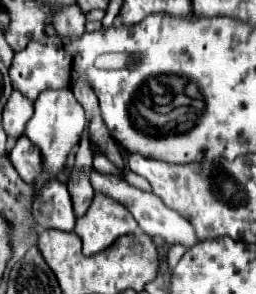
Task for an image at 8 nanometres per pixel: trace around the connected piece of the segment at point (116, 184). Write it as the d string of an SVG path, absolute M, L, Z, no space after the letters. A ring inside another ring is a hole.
M93 170L93 174L91 174L91 184L93 184L95 192L109 194L109 198L121 202L121 204L135 216L139 228L141 228L145 234L149 234L149 236L161 236L161 238L167 240L167 244L171 244L171 246L173 246L173 244L181 244L181 246L185 246L185 248L193 248L193 246L199 242L199 238L197 238L197 234L195 234L195 228L193 228L179 212L175 212L175 210L167 208L165 204L161 204L161 198L157 198L155 194L143 192L143 190L139 190L139 188L135 188L135 186L123 182L123 180L117 178L117 176L105 176L105 174L99 174L99 172L95 172L95 170Z

